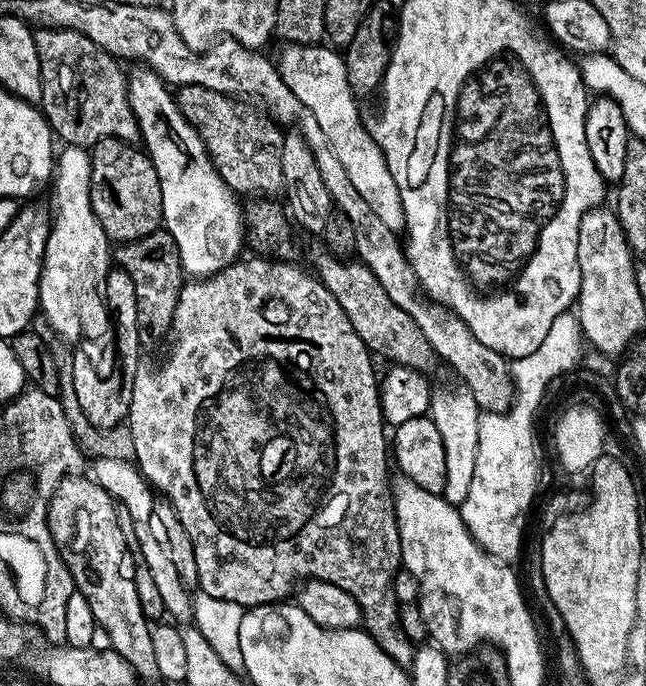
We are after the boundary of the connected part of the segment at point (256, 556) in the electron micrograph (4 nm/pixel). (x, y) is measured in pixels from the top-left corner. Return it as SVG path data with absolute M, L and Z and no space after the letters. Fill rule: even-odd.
M245 258L237 259L235 264L227 264L225 268L216 272L213 276L206 276L203 278L193 279L191 282L185 283L184 287L180 289L180 297L178 298L178 306L174 310L174 318L172 319L172 327L170 329L170 343L166 350L174 350L173 344L182 342L182 346L204 346L204 384L208 386L196 386L196 408L194 412L174 412L172 404L168 404L166 416L162 426L154 426L154 400L158 406L158 394L154 394L156 398L150 396L150 390L154 384L154 369L156 364L152 362L141 363L136 375L134 375L132 401L129 403L129 410L127 413L126 423L134 434L134 450L136 451L135 463L138 465L143 477L152 485L153 489L165 492L167 503L172 505L172 508L178 514L178 518L182 522L182 526L186 530L186 534L190 534L190 542L194 546L194 562L198 562L198 588L199 591L210 594L213 598L225 599L226 602L236 602L245 610L249 608L256 608L259 604L274 604L277 602L284 602L293 595L296 583L305 582L307 580L325 580L327 583L332 583L334 586L341 587L342 590L348 591L353 596L354 601L361 608L361 621L363 631L367 632L369 636L374 638L374 642L378 642L378 646L386 653L393 662L406 668L411 665L413 654L415 652L414 643L406 636L402 625L399 621L400 605L395 598L392 590L392 582L396 573L401 571L402 565L400 562L400 535L398 534L398 522L396 521L396 505L392 502L392 494L390 491L390 471L388 472L388 464L390 468L390 440L384 437L384 428L386 429L386 421L384 418L384 411L380 408L380 389L378 387L378 372L372 369L373 353L364 345L362 338L358 338L358 334L354 330L354 326L350 326L350 318L346 318L346 314L342 310L342 306L338 306L338 298L334 298L334 294L330 294L330 290L326 290L326 286L318 279L311 271L303 272L296 264L287 264L284 260L244 260ZM324 414L338 414L338 446L326 446L326 458L292 458L292 456L324 456ZM294 540L308 540L308 544L314 544L312 548L304 548L304 544L296 544ZM270 548L284 548L282 552L272 552Z

